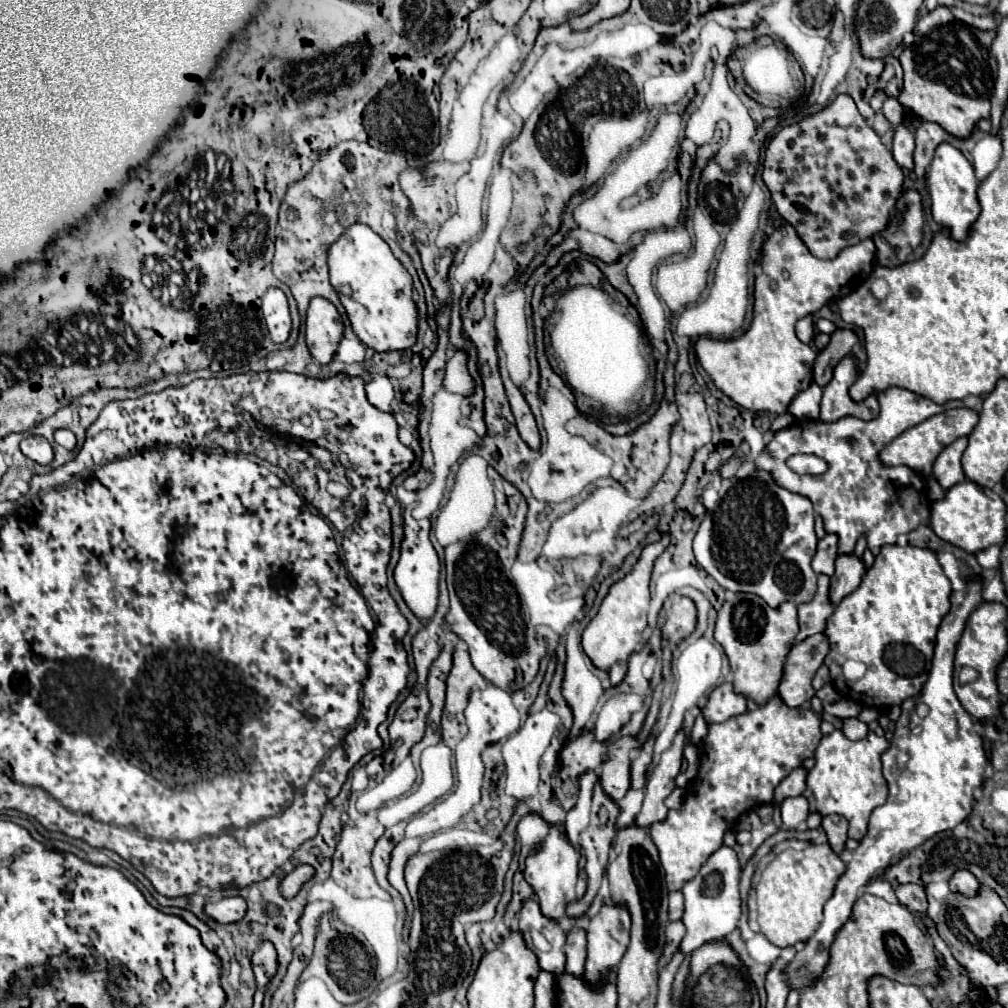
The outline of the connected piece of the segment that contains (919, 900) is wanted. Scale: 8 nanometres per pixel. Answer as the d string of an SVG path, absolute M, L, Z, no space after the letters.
M912 883L900 885L900 887L896 889L896 897L898 897L898 901L900 901L906 909L910 909L912 913L926 913L926 909L928 909L924 887L916 887L916 885L912 885Z

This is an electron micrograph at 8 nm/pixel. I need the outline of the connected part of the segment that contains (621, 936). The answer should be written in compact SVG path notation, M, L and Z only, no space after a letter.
M604 903L600 913L588 925L588 957L586 981L598 985L610 967L616 967L628 947L630 913L624 903Z

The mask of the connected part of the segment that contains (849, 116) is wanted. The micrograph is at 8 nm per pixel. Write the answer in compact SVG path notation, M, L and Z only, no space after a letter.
M838 95L838 97L836 97L828 107L824 107L822 111L818 111L818 113L814 113L814 115L810 115L810 117L804 117L802 121L798 121L798 123L794 123L794 125L788 125L788 127L780 129L780 131L772 137L770 145L766 147L766 159L764 159L762 179L764 179L766 187L770 189L770 195L772 195L772 201L774 201L774 205L776 205L778 213L796 229L798 237L804 241L804 245L810 249L810 253L812 253L814 257L820 257L820 259L834 259L844 247L856 245L858 241L868 239L868 237L876 235L878 231L882 231L884 227L888 227L888 223L890 223L890 213L894 211L896 201L900 199L900 195L902 195L902 191L904 191L904 187L902 187L902 183L904 183L902 169L896 165L892 153L890 153L890 151L886 149L886 145L880 141L880 135L878 135L878 133L866 123L866 119L860 115L860 111L856 109L856 103L852 101L850 95Z

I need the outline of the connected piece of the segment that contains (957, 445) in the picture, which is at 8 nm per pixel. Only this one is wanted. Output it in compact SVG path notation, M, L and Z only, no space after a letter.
M960 437L954 443L946 445L944 451L936 457L934 467L932 467L932 477L942 485L942 489L952 487L952 483L960 483L960 479L966 479L960 465L960 457L966 445L968 445L968 439Z

